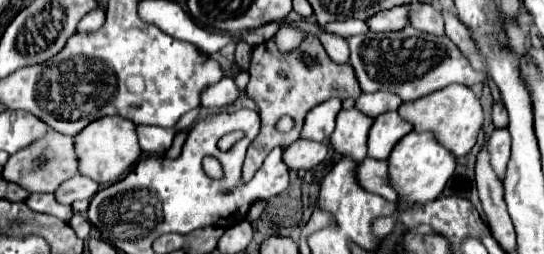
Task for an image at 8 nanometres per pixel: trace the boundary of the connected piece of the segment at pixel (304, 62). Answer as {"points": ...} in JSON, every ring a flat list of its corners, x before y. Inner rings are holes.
{"points":[[309,35,299,49,295,49,289,55,281,55,275,47,275,43,269,39,261,45,257,45,253,49,253,57,251,57,251,65,249,65,249,73,251,79,245,87,245,93,257,103,259,107,259,115,261,115,261,133,257,135,257,139,249,145,247,149,247,157,243,163,243,173,249,171,257,171,263,163,263,157,277,145,287,147,293,141,299,139,301,127,303,127,305,115,319,103,327,101,327,99,357,99,361,95,361,87,359,81,353,73,351,65,339,65,333,63,329,59,329,55,325,53,321,41,315,35],[289,115,295,125,289,133,279,133,277,131,277,121]]}

